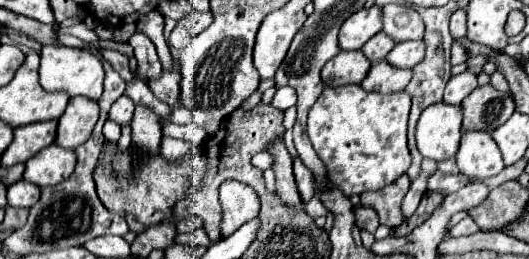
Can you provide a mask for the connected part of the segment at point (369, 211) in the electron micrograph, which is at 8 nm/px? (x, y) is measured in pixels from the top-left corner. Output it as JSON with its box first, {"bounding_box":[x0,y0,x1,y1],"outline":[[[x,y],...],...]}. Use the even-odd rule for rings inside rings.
{"bounding_box":[355,208,380,234],"outline":[[[356,208],[355,213],[355,222],[356,225],[361,229],[369,233],[374,234],[380,225],[379,217],[374,209],[372,208]]]}

